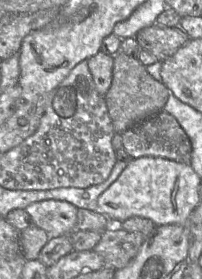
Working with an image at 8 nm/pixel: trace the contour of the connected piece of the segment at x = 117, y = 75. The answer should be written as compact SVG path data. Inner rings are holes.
M119 52L114 56L111 86L104 96L115 133L121 134L137 123L164 110L169 89L154 79L138 59Z

